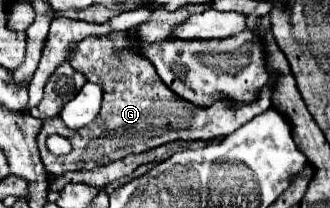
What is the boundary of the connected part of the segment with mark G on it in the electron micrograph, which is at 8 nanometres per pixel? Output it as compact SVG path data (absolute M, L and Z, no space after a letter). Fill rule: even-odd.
M128 31L86 37L78 43L70 65L84 73L92 83L98 83L104 89L104 99L98 117L82 129L68 129L60 117L46 121L42 133L38 135L38 145L44 167L52 175L62 175L76 169L94 169L124 159L130 153L144 153L174 141L210 141L214 137L226 137L270 107L270 83L262 89L254 105L230 105L230 101L214 101L210 109L198 109L196 105L182 101L158 77L154 65L150 65L150 61L140 53ZM52 133L62 135L72 143L72 151L68 155L54 155L46 147L46 139Z

